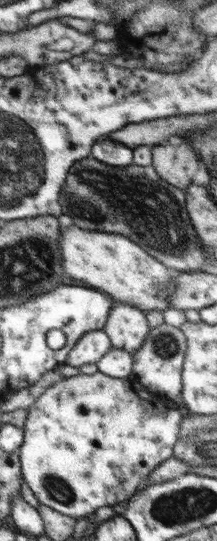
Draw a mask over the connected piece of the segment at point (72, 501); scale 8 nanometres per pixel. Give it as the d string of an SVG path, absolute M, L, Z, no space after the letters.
M97 371L93 374L83 374L79 372L77 375L63 378L61 381L55 382L47 387L35 402L27 408L27 415L22 427L22 442L18 447L16 454L19 458L20 473L27 487L32 491L32 494L37 498L41 505L52 507L55 511L61 512L63 515L74 518L85 517L93 514L95 509L110 506L115 502L127 501L133 494L137 492L139 485L160 465L172 457L173 446L177 441L177 427L181 421L181 415L175 409L167 409L167 413L153 413L155 411L155 403L159 401L155 394L149 393L148 389L133 377L127 378L112 378L108 375Z

